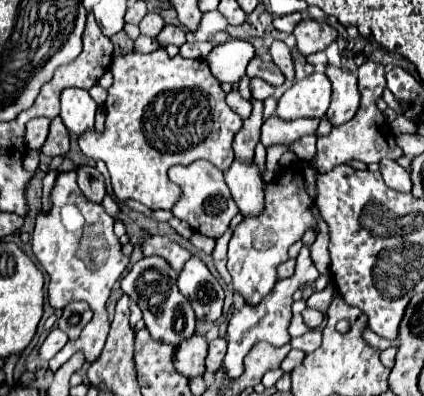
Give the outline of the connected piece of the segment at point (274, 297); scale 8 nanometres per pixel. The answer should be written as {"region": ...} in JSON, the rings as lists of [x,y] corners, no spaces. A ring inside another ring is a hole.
{"region":[[[303,245],[303,249],[299,251],[297,255],[297,267],[295,267],[295,273],[289,277],[289,279],[283,279],[283,281],[277,281],[273,291],[257,305],[257,307],[251,307],[251,305],[243,305],[241,311],[235,311],[233,317],[230,318],[227,327],[227,352],[225,355],[225,369],[229,373],[229,377],[239,377],[244,371],[244,358],[251,347],[259,341],[265,341],[265,343],[271,343],[273,347],[281,347],[285,343],[291,341],[291,335],[289,335],[289,323],[291,323],[291,305],[293,305],[293,293],[303,285],[307,283],[309,279],[317,279],[319,277],[319,271],[311,259],[311,251],[307,245]]]}

